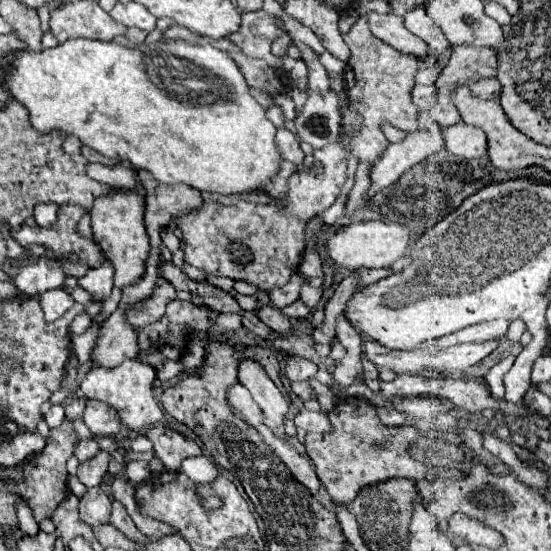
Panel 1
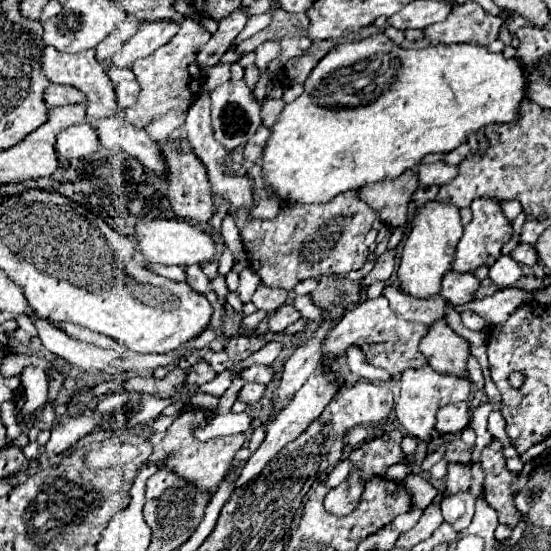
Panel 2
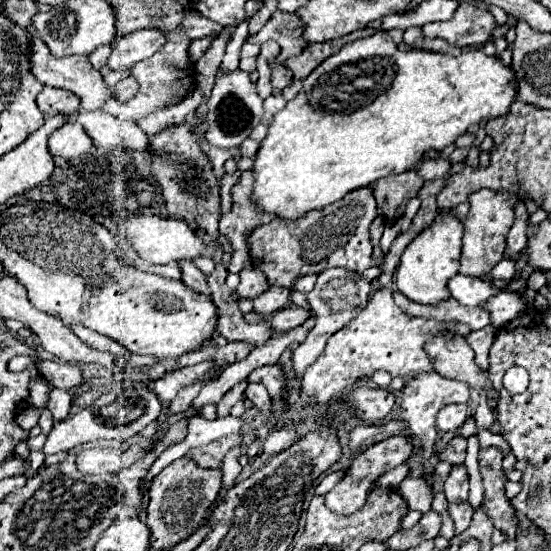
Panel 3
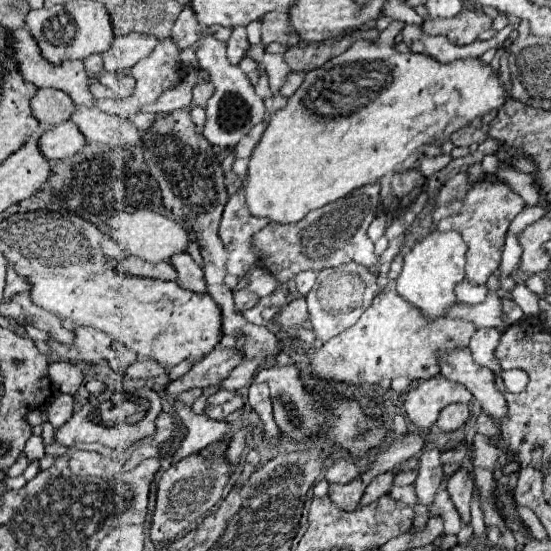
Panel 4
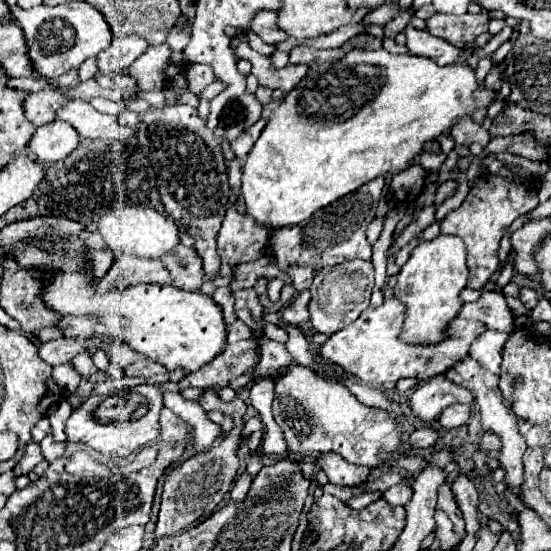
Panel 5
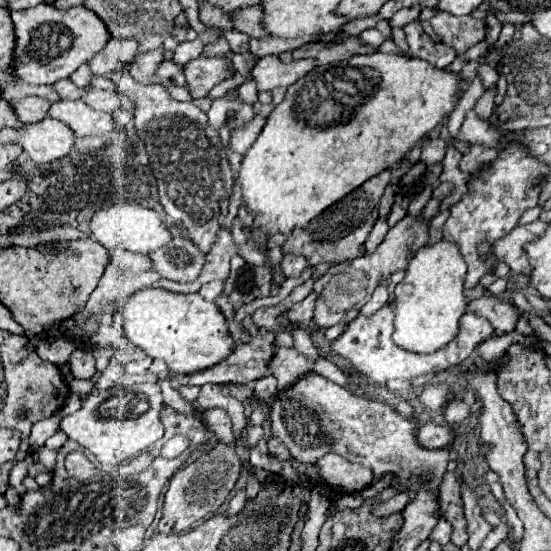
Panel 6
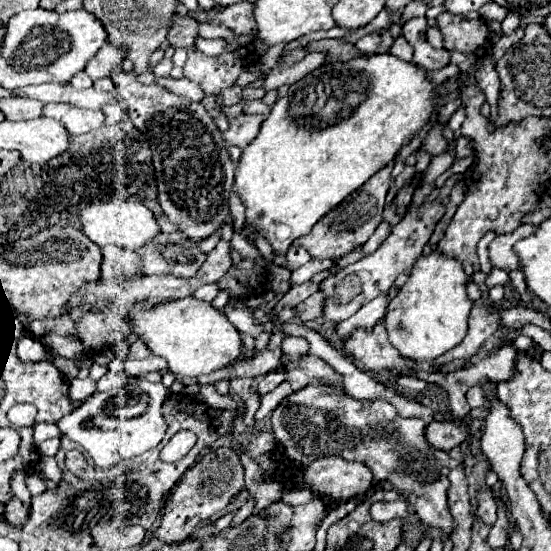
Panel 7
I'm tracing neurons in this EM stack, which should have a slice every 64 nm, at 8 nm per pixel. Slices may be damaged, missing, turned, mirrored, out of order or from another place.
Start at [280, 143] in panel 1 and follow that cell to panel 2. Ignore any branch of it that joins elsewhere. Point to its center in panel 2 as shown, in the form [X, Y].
[254, 148]

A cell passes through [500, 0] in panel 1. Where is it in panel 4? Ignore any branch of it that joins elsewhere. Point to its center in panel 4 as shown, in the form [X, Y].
[9, 10]

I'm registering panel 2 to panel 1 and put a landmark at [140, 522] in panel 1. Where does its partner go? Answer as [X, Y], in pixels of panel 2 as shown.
[410, 522]

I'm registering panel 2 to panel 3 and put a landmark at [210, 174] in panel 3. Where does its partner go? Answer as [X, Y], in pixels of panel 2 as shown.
[210, 174]

